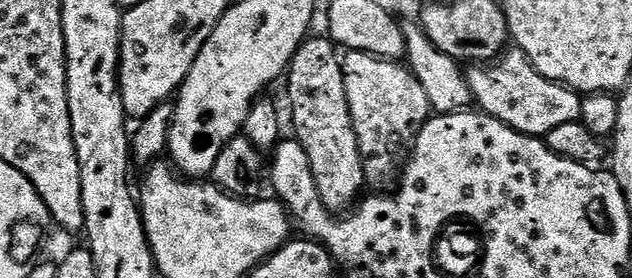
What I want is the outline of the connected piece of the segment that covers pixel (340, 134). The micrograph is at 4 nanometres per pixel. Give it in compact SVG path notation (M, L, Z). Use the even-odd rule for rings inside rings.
M307 37L294 53L284 78L284 91L292 102L293 137L308 156L320 200L331 212L346 212L359 201L363 193L361 190L366 186L366 173L362 167L356 128L352 124L352 112L348 108L348 92L344 88L339 51L329 37L314 37Z

